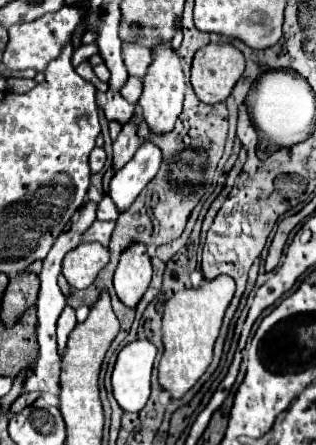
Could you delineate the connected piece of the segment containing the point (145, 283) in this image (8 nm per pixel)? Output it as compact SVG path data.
M131 245L121 255L113 283L121 303L131 309L137 307L151 283L151 261L145 245Z

